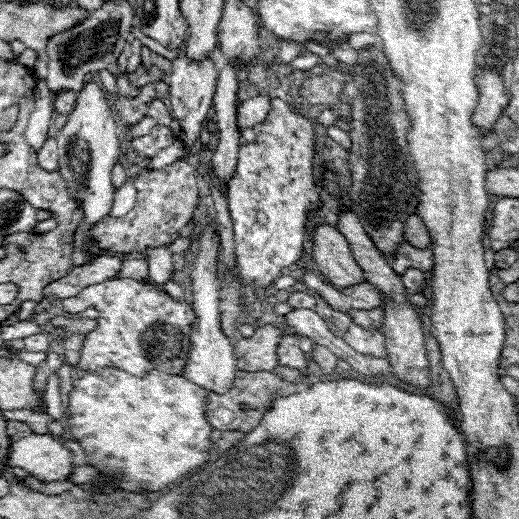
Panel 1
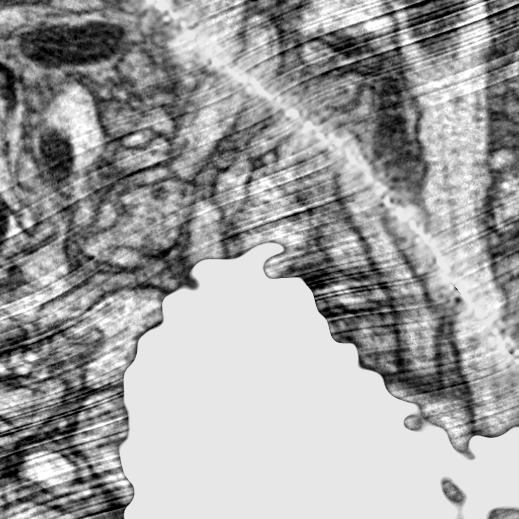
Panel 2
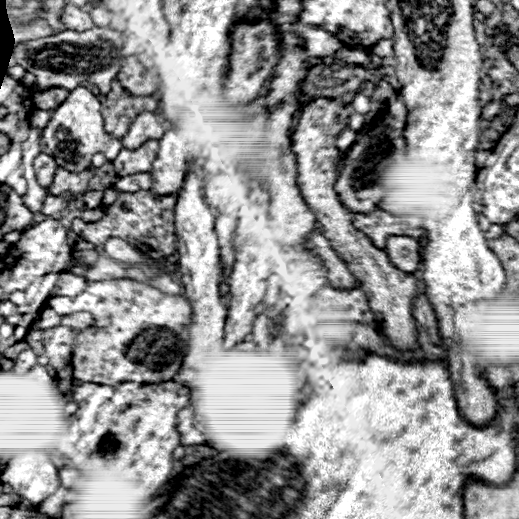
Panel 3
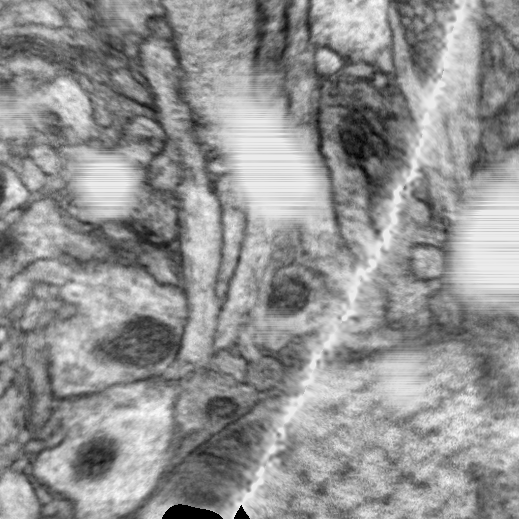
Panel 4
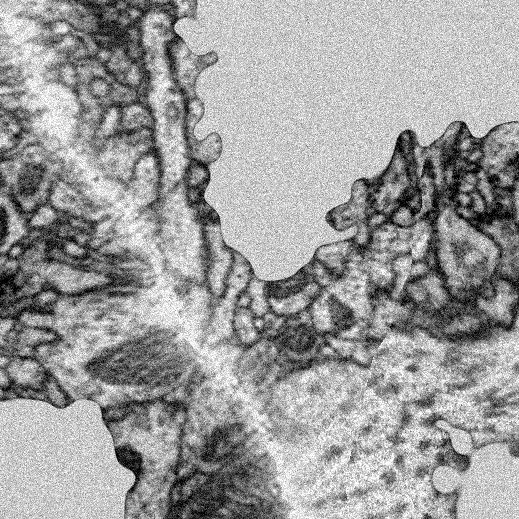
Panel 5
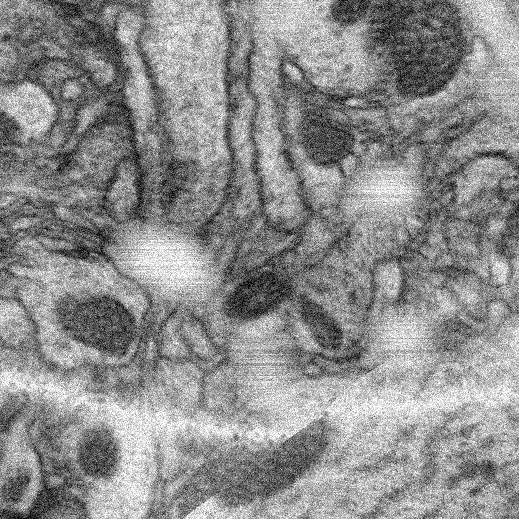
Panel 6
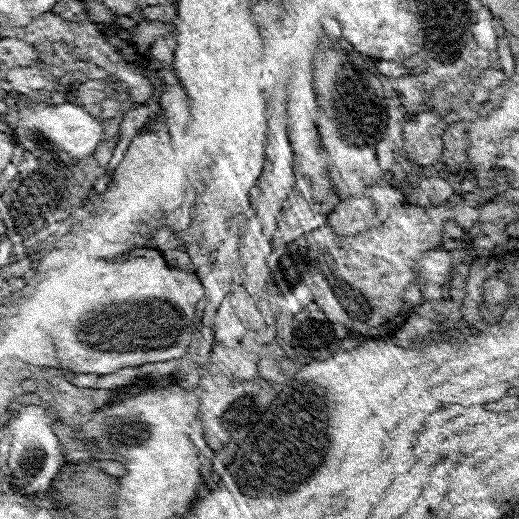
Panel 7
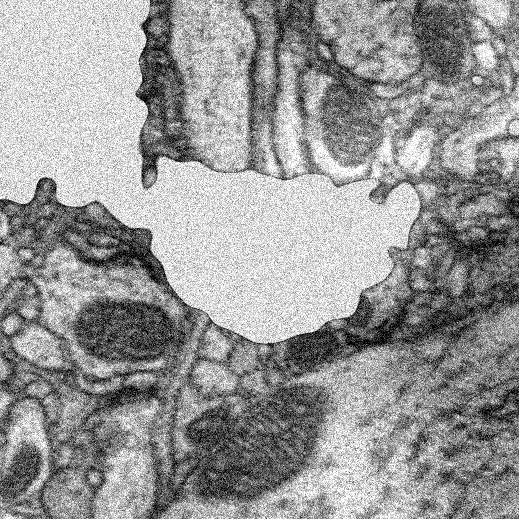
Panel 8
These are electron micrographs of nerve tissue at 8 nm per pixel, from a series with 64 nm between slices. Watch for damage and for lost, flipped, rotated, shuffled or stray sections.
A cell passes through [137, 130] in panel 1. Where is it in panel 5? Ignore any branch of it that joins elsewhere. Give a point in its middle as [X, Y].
[134, 116]

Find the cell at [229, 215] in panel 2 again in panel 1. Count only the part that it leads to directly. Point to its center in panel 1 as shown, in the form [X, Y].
[225, 105]

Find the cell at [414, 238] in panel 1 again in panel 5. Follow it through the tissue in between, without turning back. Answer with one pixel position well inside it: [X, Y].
[404, 215]

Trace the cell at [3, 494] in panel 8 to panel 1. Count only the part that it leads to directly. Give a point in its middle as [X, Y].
[48, 462]

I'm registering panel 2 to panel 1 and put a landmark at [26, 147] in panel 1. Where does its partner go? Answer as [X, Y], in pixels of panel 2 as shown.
[1, 144]

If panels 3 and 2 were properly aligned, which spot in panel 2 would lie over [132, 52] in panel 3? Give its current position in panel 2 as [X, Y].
[136, 41]

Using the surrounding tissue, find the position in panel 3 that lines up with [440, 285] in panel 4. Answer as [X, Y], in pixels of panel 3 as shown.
[416, 282]

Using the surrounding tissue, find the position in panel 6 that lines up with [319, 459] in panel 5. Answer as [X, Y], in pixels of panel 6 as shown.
[354, 429]

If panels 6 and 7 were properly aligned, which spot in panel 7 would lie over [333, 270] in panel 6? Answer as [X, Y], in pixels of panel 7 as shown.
[361, 253]

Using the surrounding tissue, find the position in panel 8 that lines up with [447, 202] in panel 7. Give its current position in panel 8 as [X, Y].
[432, 203]

